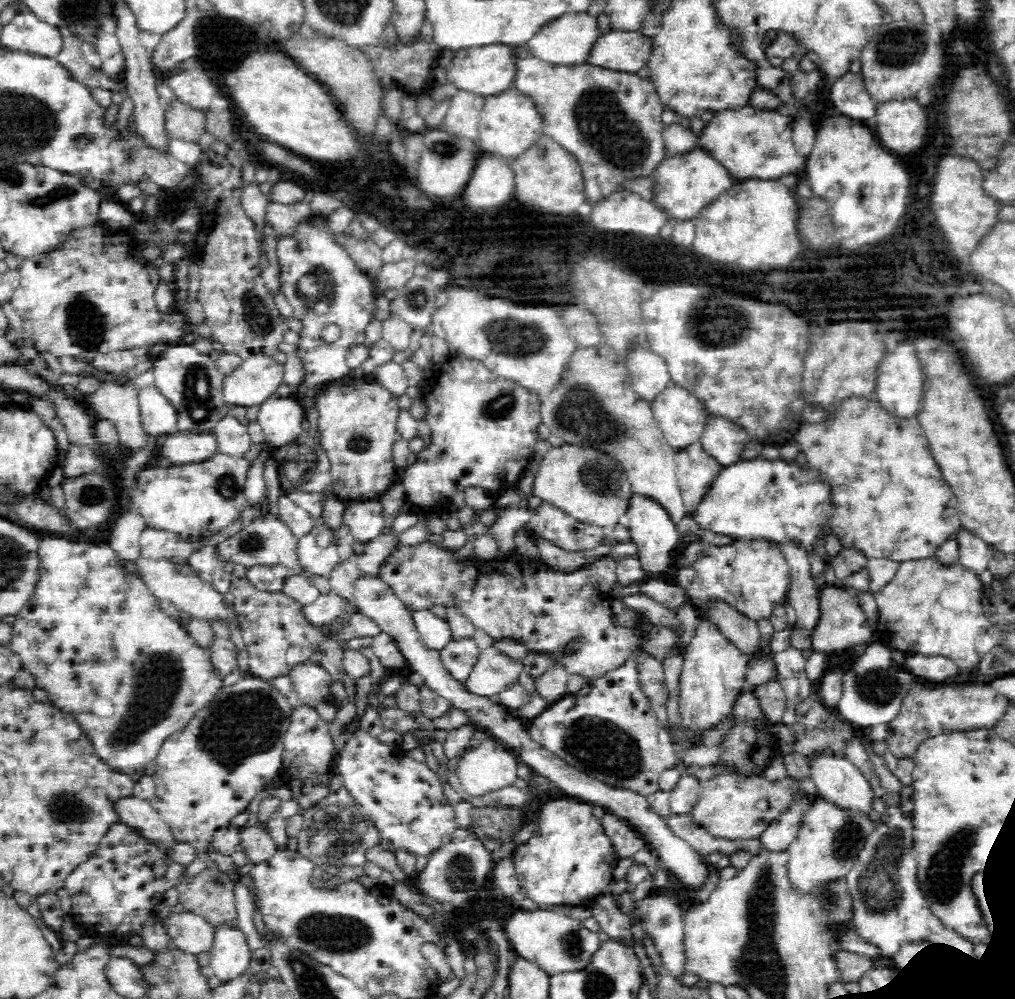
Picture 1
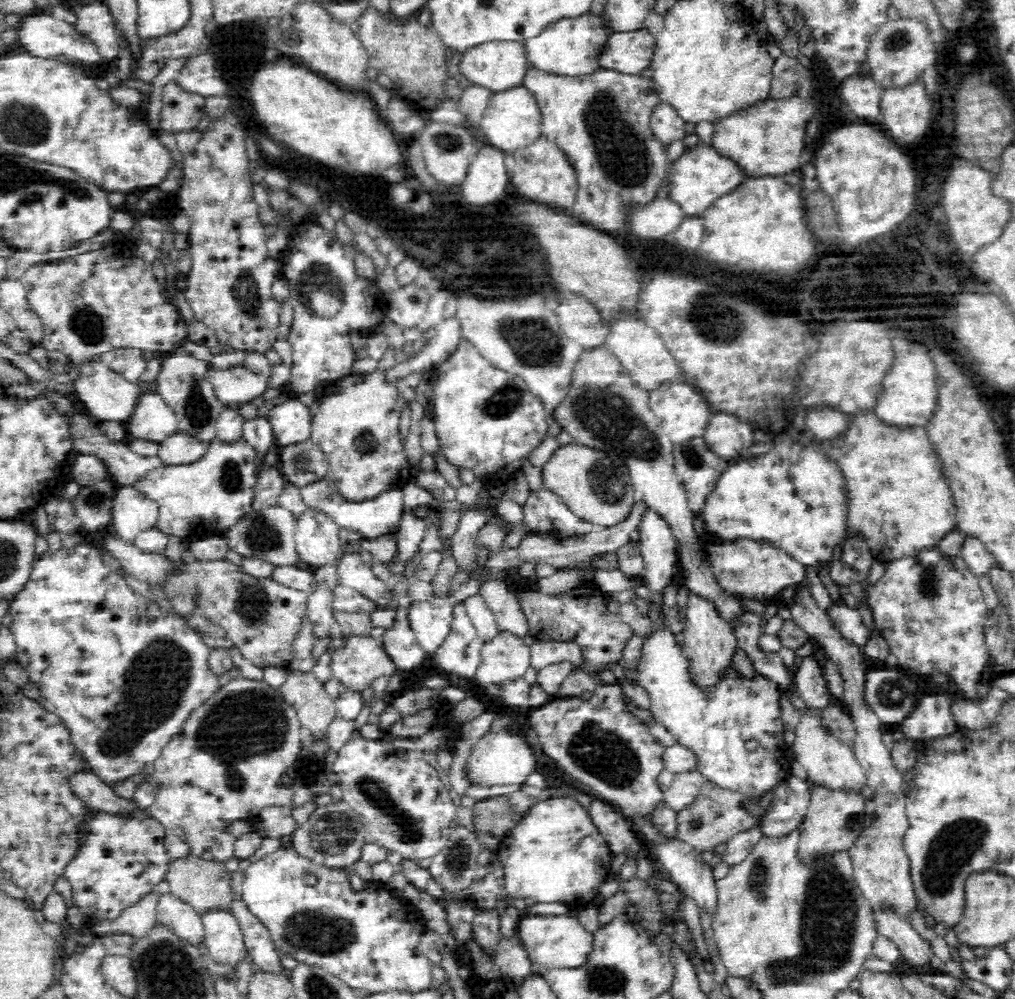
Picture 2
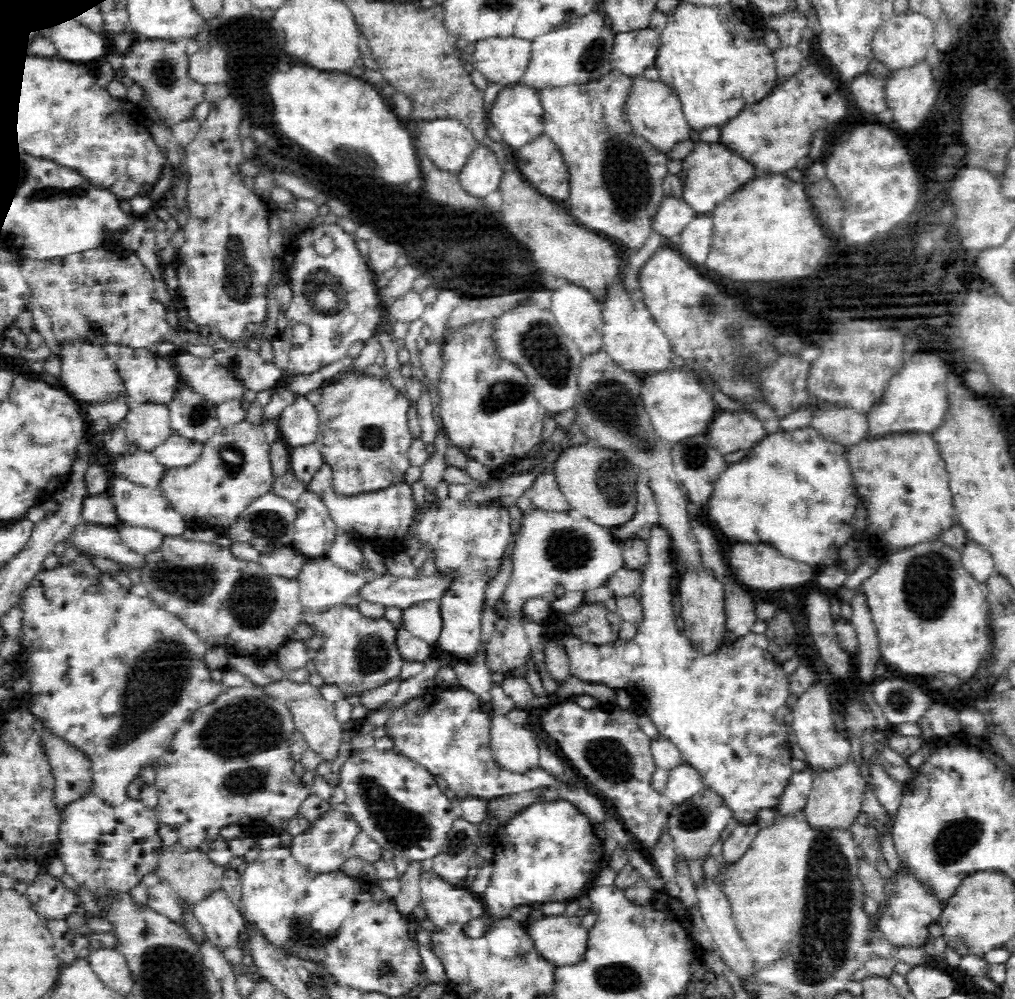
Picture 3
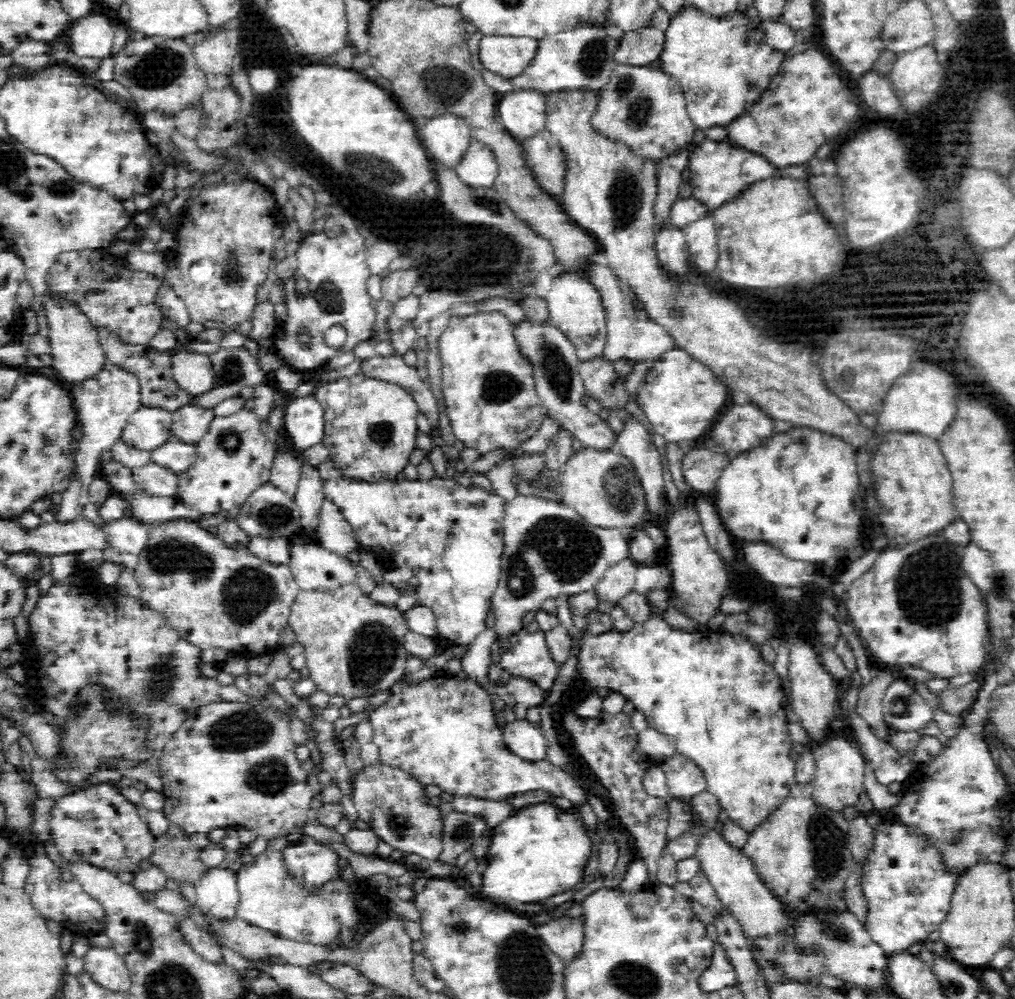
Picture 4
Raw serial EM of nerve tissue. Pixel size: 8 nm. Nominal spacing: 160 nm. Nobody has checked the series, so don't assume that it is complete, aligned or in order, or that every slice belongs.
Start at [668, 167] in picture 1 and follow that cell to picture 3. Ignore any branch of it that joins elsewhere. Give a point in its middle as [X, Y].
[711, 173]

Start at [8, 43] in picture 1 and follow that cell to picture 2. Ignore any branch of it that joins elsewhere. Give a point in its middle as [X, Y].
[43, 35]

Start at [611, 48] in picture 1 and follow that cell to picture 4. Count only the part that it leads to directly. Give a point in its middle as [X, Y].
[644, 47]

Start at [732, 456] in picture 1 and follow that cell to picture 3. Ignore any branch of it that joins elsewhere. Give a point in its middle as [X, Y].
[732, 432]

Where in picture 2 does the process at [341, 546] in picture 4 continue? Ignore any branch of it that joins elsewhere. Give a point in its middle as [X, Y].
[351, 570]

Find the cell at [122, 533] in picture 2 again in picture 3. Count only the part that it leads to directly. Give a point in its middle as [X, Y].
[138, 506]

